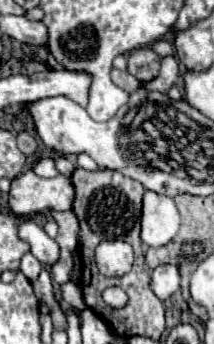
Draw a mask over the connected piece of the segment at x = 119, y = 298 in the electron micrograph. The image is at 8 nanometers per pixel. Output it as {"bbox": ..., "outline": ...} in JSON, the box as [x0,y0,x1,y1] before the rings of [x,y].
{"bbox":[104,287,128,309],"outline":[[[108,287],[108,289],[104,291],[104,301],[106,301],[106,305],[118,309],[118,307],[124,307],[124,305],[126,305],[128,295],[126,295],[120,287]]]}

